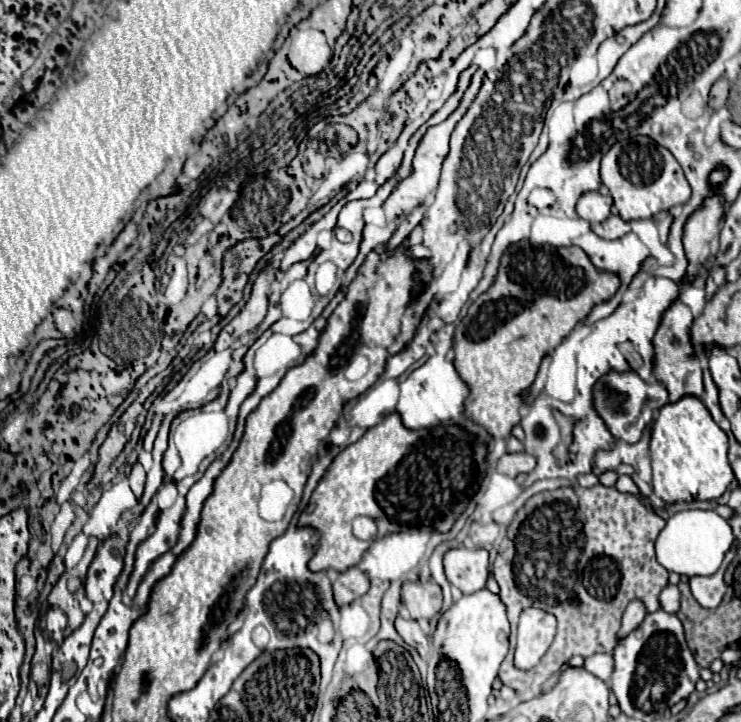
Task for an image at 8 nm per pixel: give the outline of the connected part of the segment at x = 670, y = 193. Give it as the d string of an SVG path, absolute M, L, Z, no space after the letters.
M636 136L626 142L616 142L602 158L600 166L602 184L610 190L614 206L622 220L648 220L662 210L670 210L676 204L686 204L690 198L690 186L684 172L670 150L658 146L648 136Z

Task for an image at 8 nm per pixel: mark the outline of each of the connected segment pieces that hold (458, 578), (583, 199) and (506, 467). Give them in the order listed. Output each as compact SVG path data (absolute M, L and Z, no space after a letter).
M456 548L444 556L444 572L452 586L462 594L474 594L488 582L488 552L474 548Z
M586 192L580 196L576 204L578 216L590 224L604 222L610 216L610 210L612 210L612 198L600 192Z
M504 454L500 458L500 474L516 478L518 474L528 474L536 466L536 458L530 454Z

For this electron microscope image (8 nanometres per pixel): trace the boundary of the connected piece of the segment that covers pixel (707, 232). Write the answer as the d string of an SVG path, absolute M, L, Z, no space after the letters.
M714 196L696 210L684 226L684 250L690 260L688 276L694 278L698 270L710 256L710 242L720 234L720 216L722 216L722 198Z

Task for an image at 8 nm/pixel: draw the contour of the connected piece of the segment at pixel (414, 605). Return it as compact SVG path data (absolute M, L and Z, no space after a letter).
M406 582L401 589L402 606L399 615L414 620L432 620L442 608L442 590L436 582Z

